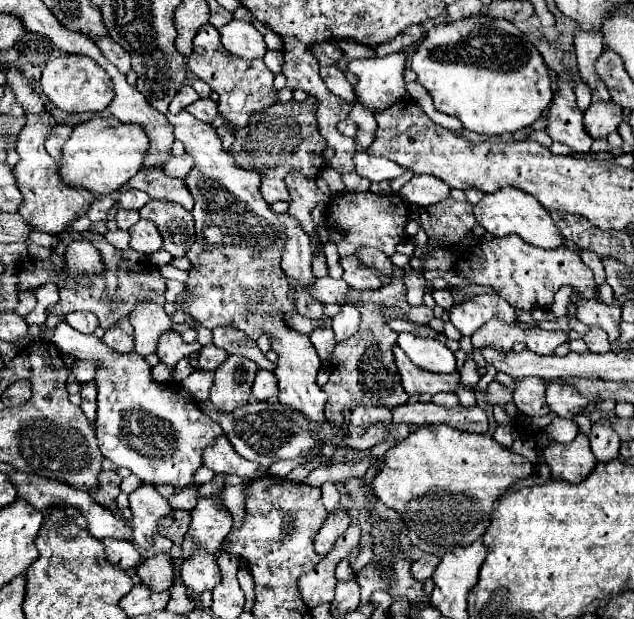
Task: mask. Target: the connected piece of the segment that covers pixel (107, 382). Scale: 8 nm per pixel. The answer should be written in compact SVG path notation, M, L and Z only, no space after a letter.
M58 323L50 339L62 353L78 359L98 359L98 417L96 439L100 451L116 467L130 469L142 483L168 483L178 489L194 481L194 473L202 467L202 451L216 435L222 435L218 423L202 413L186 389L178 383L158 383L148 377L148 361L136 351L118 355L108 349L98 337L82 335L68 323Z

